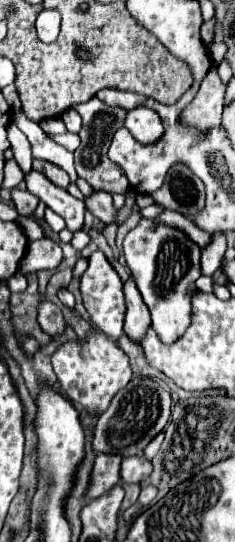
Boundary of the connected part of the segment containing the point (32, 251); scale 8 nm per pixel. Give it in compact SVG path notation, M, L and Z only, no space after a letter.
M42 238L28 244L28 250L20 262L20 272L38 272L38 270L54 270L62 262L62 248L58 242L50 238Z

